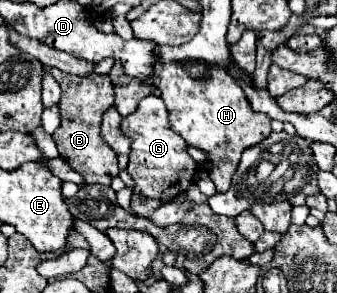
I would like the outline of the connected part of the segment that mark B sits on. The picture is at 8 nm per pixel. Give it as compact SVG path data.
M52 68L52 74L62 86L62 98L60 98L62 124L52 134L52 140L56 142L60 156L82 176L86 184L98 182L98 184L110 186L112 178L118 176L118 162L116 162L114 150L110 150L100 136L100 122L102 122L102 114L114 102L112 84L84 84L80 82L82 78L64 74L62 70L56 70L56 68Z

